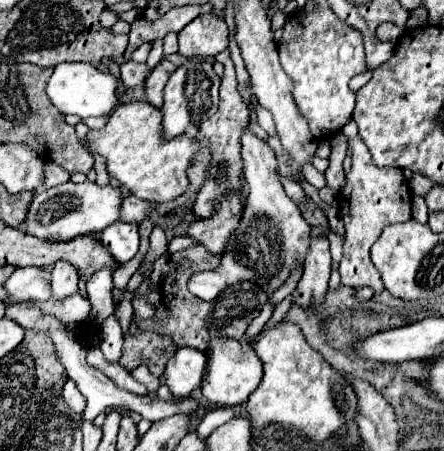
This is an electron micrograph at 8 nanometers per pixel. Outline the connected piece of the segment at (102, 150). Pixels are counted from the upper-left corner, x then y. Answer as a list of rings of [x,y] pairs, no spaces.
[[[127,102],[119,104],[109,116],[101,130],[89,130],[85,136],[85,146],[101,154],[107,164],[111,178],[127,186],[131,194],[153,204],[169,202],[187,190],[187,164],[199,144],[189,136],[177,136],[169,140],[167,146],[161,140],[161,110],[155,110],[149,102]]]

